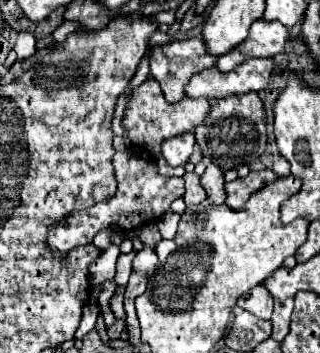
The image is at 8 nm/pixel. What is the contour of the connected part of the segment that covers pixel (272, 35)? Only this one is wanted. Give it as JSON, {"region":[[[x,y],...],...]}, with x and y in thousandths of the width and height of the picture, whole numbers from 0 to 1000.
{"region":[[[803,57],[797,68],[784,68],[772,113],[722,147],[697,153],[678,170],[678,187],[691,204],[722,204],[734,187],[759,181],[778,164],[853,164],[859,153],[884,147],[897,108],[903,85],[884,68]]]}

